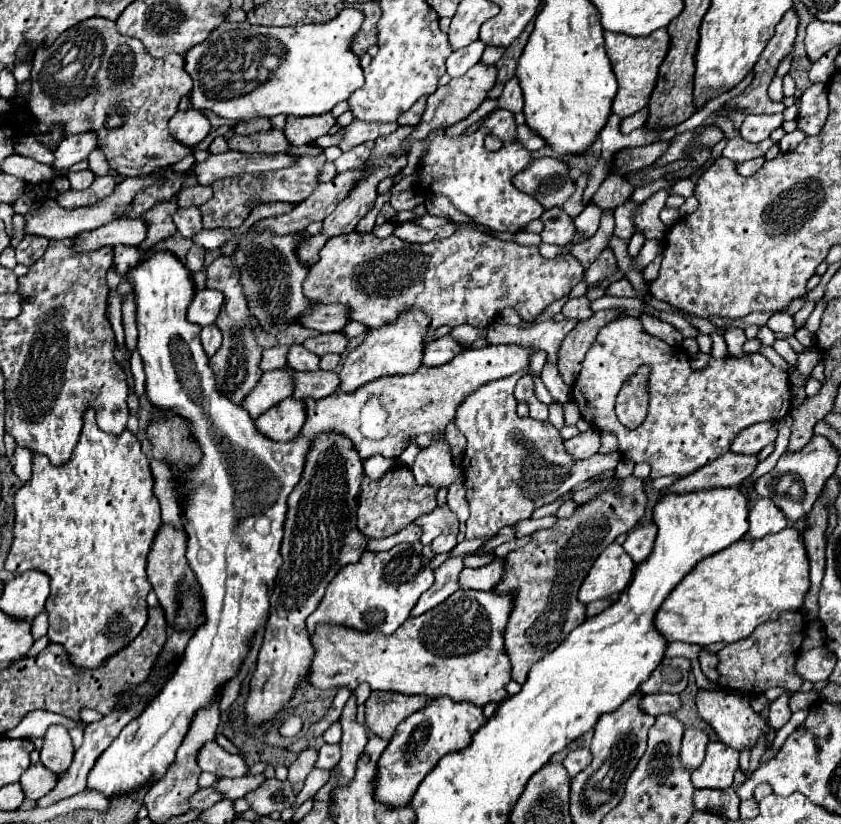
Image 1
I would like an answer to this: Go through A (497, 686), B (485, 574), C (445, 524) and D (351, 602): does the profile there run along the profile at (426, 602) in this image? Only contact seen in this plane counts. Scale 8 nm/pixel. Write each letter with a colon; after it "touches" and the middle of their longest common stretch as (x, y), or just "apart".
A: touches (434, 605)
B: touches (457, 578)
C: apart
D: touches (422, 593)

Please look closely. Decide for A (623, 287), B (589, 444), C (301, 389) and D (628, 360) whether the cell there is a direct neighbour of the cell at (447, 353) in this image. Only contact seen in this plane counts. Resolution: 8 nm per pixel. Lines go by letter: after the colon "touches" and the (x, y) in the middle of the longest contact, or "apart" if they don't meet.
A: apart
B: apart
C: apart
D: apart

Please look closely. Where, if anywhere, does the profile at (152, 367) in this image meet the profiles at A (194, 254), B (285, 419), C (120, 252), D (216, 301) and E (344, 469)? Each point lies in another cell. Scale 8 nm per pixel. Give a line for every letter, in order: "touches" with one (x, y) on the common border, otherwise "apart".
A: touches (186, 267)
B: touches (269, 437)
C: touches (135, 264)
D: touches (187, 310)
E: touches (283, 533)

